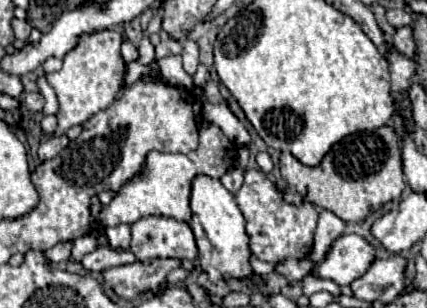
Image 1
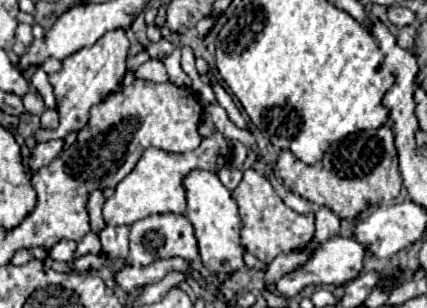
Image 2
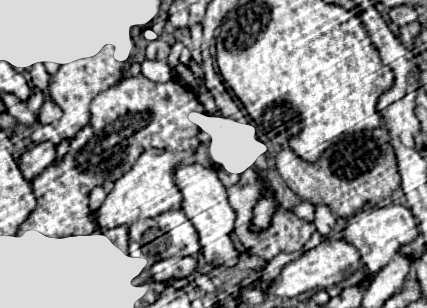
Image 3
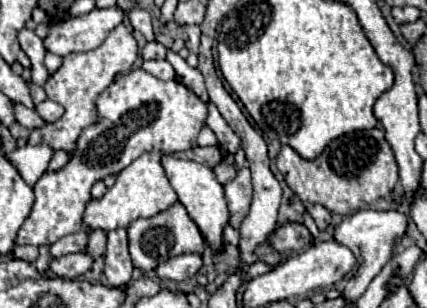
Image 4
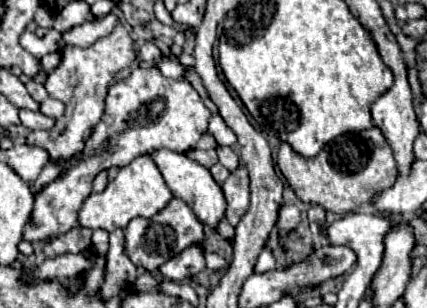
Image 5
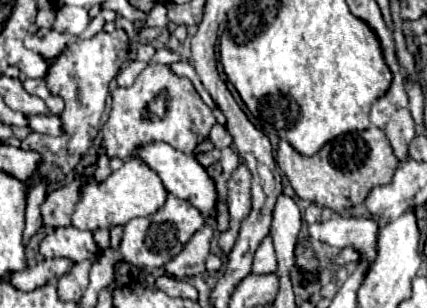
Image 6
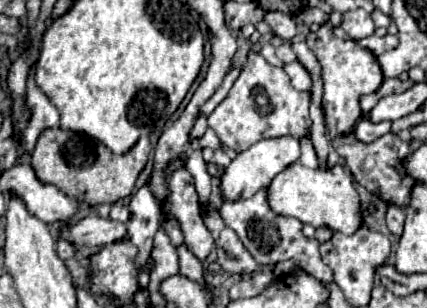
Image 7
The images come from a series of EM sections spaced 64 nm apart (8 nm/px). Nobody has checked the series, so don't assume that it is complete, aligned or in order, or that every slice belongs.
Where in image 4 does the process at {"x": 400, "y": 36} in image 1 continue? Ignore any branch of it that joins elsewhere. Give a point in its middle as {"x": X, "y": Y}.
{"x": 413, "y": 32}

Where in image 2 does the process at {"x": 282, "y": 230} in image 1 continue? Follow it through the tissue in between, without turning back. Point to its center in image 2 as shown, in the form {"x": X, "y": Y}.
{"x": 268, "y": 226}

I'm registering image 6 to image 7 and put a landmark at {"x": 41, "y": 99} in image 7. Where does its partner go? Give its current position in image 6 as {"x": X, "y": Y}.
{"x": 385, "y": 99}

